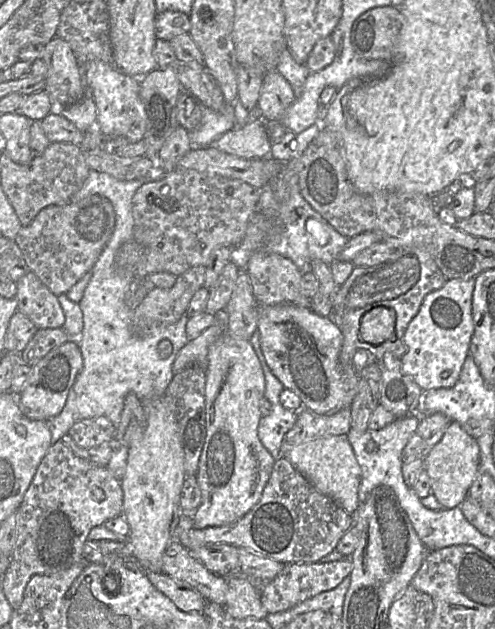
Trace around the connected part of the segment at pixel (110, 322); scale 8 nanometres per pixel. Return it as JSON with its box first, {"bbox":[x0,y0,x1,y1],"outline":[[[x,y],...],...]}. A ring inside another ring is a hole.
{"bbox":[47,169,188,445],"outline":[[[90,169],[82,187],[70,199],[70,202],[78,202],[94,194],[107,198],[114,209],[115,226],[92,267],[92,277],[78,303],[84,326],[81,335],[74,340],[79,344],[83,366],[69,391],[63,410],[47,421],[51,432],[51,445],[63,439],[76,422],[86,418],[105,416],[117,427],[121,421],[125,396],[130,392],[135,393],[144,403],[165,395],[174,376],[172,365],[175,358],[188,342],[187,314],[176,323],[152,328],[143,337],[131,333],[134,313],[131,307],[131,285],[139,280],[135,279],[135,272],[119,270],[116,267],[115,255],[124,243],[133,239],[132,198],[136,190],[148,181],[150,180],[122,181],[107,173]],[[163,339],[172,343],[172,352],[167,358],[161,358],[158,352],[158,344]]]}

